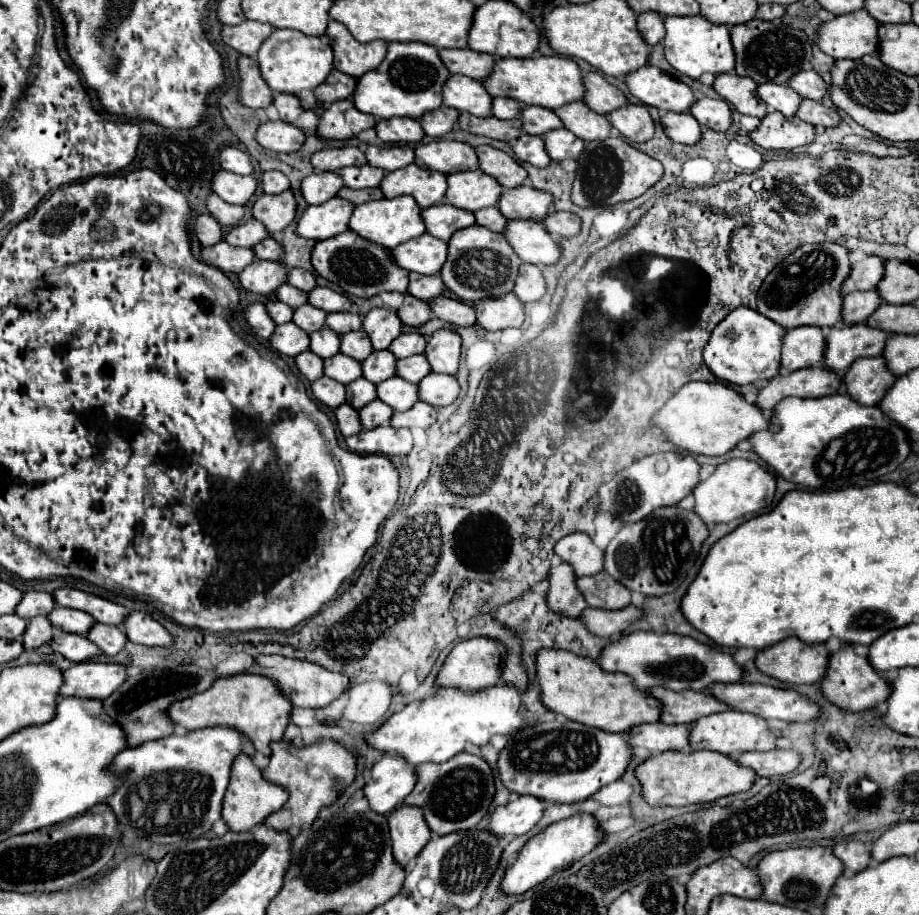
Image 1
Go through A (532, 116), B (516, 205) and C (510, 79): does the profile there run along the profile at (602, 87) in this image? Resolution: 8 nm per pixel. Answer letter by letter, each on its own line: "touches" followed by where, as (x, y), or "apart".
A: apart
B: apart
C: touches (584, 85)

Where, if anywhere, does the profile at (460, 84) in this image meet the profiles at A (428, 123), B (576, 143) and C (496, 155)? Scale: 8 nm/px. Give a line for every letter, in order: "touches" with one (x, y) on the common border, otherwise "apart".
A: touches (451, 106)
B: apart
C: apart

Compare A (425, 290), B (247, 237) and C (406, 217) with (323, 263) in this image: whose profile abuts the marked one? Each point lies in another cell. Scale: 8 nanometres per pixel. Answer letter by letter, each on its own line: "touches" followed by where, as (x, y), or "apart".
A: touches (408, 281)
B: apart
C: touches (369, 239)

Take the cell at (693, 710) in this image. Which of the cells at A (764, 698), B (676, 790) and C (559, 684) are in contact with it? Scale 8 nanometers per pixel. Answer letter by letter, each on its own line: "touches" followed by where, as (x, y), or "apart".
A: touches (717, 699)
B: apart
C: touches (656, 701)

